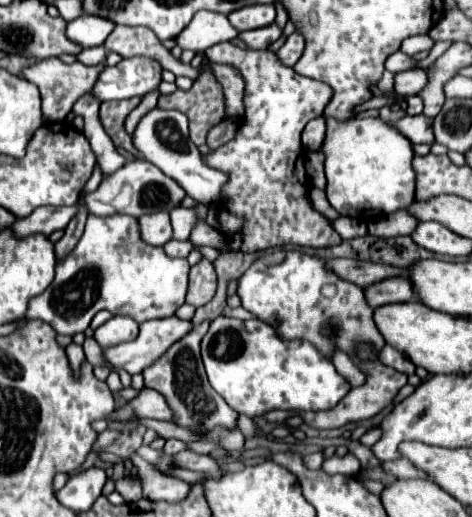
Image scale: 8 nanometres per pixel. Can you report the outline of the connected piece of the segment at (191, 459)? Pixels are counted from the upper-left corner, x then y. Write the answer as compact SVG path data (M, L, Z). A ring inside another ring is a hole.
M188 450L174 455L174 465L184 469L209 473L214 480L219 480L222 476L216 461L208 455L201 455Z

